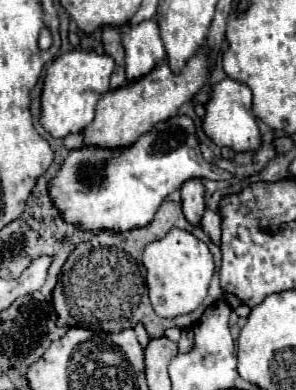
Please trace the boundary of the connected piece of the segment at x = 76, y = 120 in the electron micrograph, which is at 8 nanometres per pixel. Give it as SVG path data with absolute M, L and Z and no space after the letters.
M69 51L59 55L47 69L41 91L41 119L43 129L53 137L67 137L71 133L83 131L85 125L93 121L95 105L109 91L109 77L115 63L107 55L97 55L93 51Z

